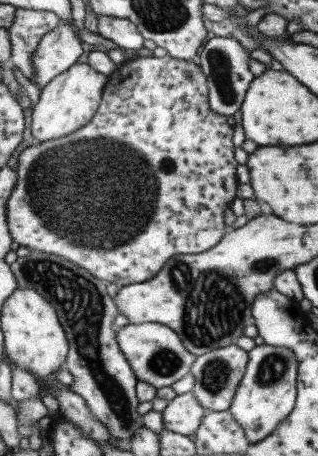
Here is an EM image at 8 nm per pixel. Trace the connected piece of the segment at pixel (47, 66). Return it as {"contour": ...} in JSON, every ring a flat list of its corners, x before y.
{"contour":[[60,24,48,32,34,54,35,85,42,90,56,76,69,71,84,56,83,44,73,25]]}

